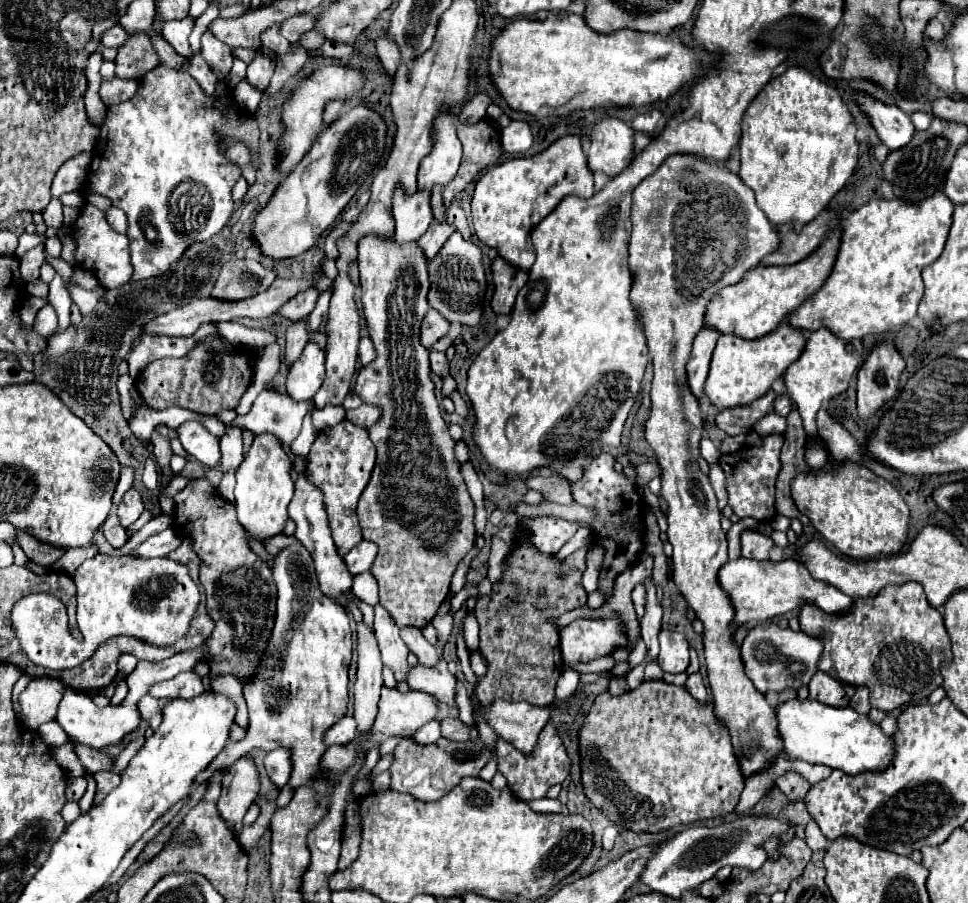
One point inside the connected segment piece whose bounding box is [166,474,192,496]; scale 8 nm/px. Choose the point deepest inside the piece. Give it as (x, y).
(178, 482)

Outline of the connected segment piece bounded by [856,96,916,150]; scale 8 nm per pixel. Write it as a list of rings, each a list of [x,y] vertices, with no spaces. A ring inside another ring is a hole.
[[[856,96],[856,100],[860,108],[868,114],[878,138],[890,150],[904,148],[916,134],[916,128],[910,116],[902,112],[898,106],[886,106],[878,100],[872,100],[870,96]]]

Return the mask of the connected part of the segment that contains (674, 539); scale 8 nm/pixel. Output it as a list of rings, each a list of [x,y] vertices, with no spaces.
[[[676,154],[670,156],[650,178],[642,180],[634,192],[634,206],[631,210],[632,232],[630,237],[630,268],[634,274],[632,302],[644,324],[644,334],[648,350],[654,360],[654,380],[652,380],[652,414],[646,422],[646,440],[658,456],[662,468],[662,496],[668,502],[668,542],[674,548],[674,576],[678,590],[682,592],[688,606],[694,610],[696,618],[704,624],[704,658],[708,668],[708,682],[712,688],[714,716],[726,726],[734,754],[744,778],[768,770],[774,758],[782,752],[782,738],[778,734],[778,720],[774,708],[766,698],[754,688],[752,680],[744,674],[744,664],[740,658],[740,648],[734,640],[734,606],[730,596],[718,584],[718,570],[728,562],[726,534],[720,528],[720,510],[716,506],[716,496],[710,488],[708,476],[698,468],[700,438],[704,424],[700,418],[698,400],[690,394],[686,386],[686,362],[692,350],[694,336],[702,330],[702,306],[710,302],[712,294],[728,284],[736,284],[744,278],[748,270],[760,264],[760,260],[780,248],[778,230],[770,226],[764,212],[756,206],[754,192],[740,182],[738,174],[730,172],[722,162],[706,162],[694,156]]]

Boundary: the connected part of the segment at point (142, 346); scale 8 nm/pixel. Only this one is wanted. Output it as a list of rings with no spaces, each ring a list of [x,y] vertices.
[[[148,336],[140,338],[140,344],[130,352],[130,376],[136,380],[138,374],[154,360],[186,356],[200,344],[198,338],[174,338],[174,336]]]

